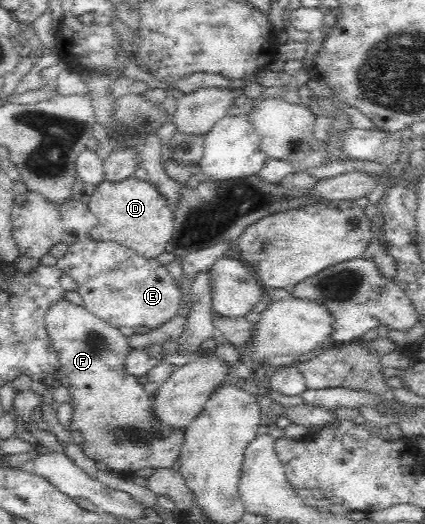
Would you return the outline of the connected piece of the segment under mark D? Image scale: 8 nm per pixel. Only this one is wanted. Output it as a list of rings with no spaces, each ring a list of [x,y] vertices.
[[[127,178],[121,181],[102,181],[87,203],[97,218],[97,225],[90,230],[95,239],[114,240],[135,249],[139,255],[156,259],[166,252],[174,231],[174,212],[170,202],[149,181]]]

